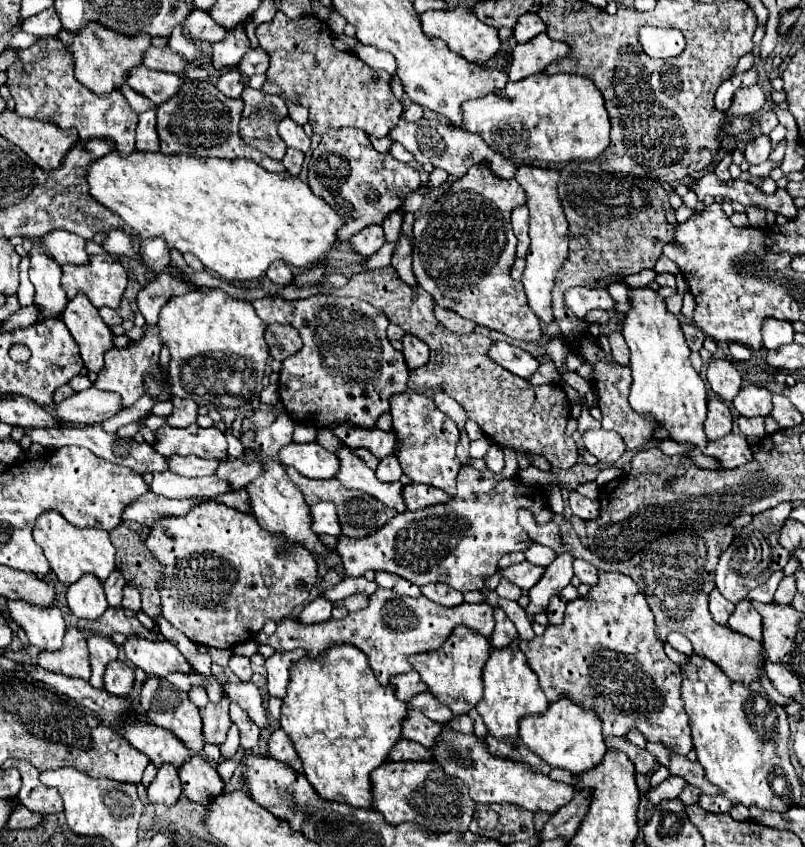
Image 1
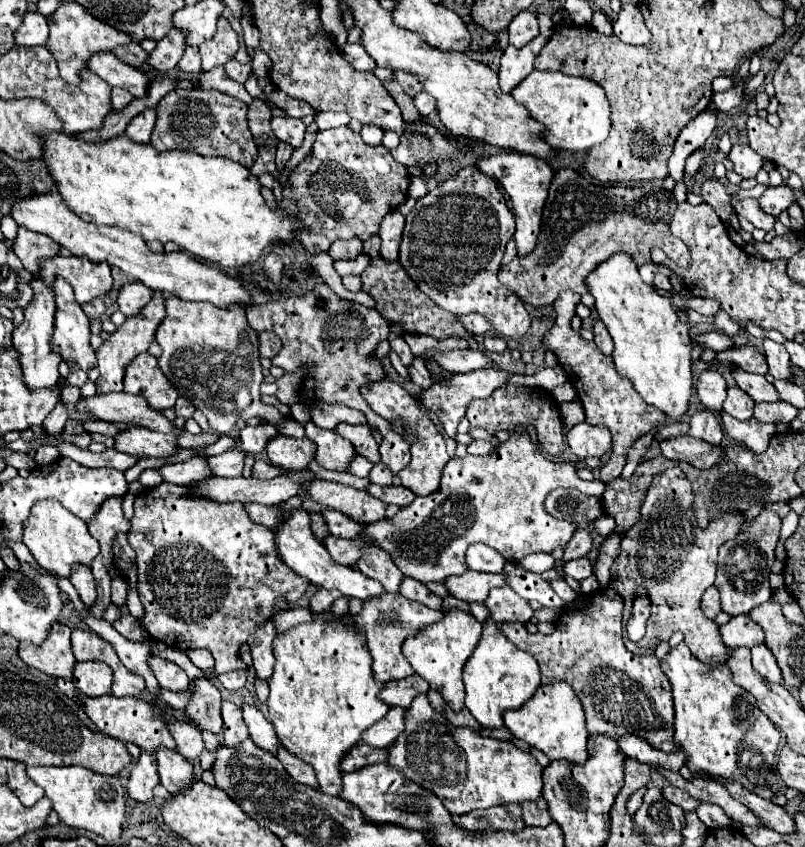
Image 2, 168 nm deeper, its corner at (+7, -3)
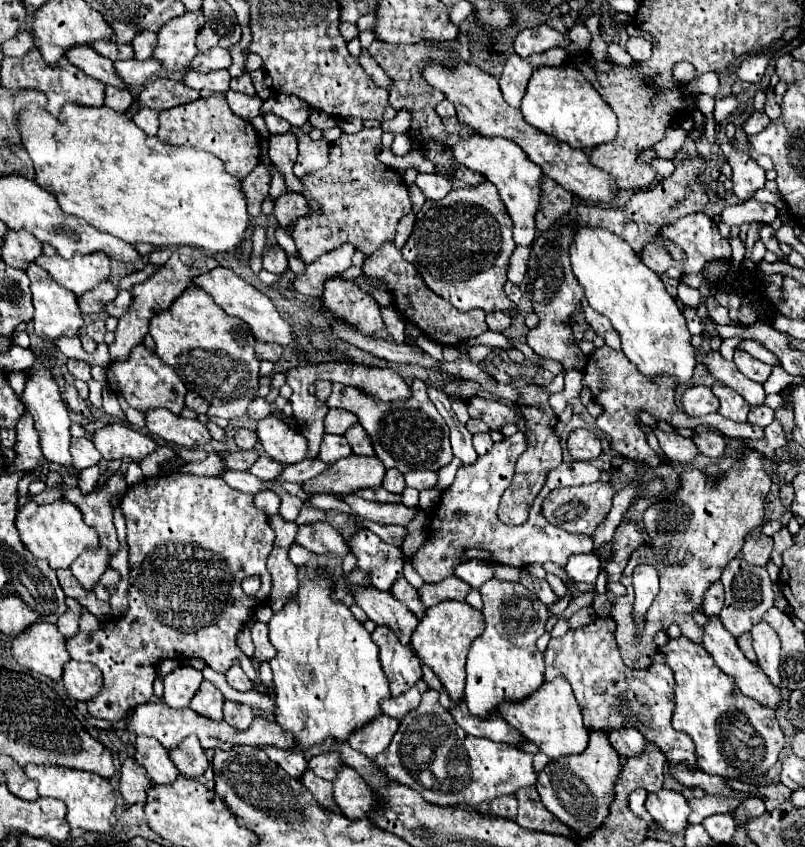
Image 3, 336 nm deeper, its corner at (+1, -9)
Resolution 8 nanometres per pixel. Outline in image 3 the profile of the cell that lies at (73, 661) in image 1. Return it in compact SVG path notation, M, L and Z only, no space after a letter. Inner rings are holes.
M33 624L29 632L23 632L13 640L13 658L27 670L35 670L39 674L49 676L51 680L63 678L63 666L71 660L67 648L65 648L65 636L57 630L55 624Z

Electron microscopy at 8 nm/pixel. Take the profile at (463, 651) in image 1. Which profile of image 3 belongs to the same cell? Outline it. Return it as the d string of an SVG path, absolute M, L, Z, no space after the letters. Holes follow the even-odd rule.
M447 600L445 604L431 606L429 612L419 620L411 636L411 646L417 652L419 660L429 666L445 686L453 702L461 702L465 696L465 658L473 640L485 630L483 614L473 610L467 602Z

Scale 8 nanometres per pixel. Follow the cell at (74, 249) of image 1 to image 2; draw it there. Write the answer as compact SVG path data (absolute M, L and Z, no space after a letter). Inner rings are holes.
M17 230L17 238L13 240L13 252L19 256L19 260L23 262L25 270L29 270L31 274L39 272L39 260L41 258L53 258L57 256L59 244L43 234L35 234L33 230Z

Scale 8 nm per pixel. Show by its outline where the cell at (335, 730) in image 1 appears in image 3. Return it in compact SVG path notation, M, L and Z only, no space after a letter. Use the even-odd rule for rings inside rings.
M305 580L299 586L297 598L287 600L283 610L275 612L269 620L269 640L277 648L277 656L269 662L275 684L275 718L285 732L293 734L295 742L303 750L323 744L329 734L335 744L347 742L353 732L361 730L383 714L381 700L391 696L389 682L379 664L379 648L371 640L371 634L345 604L331 600L329 594L329 582Z

